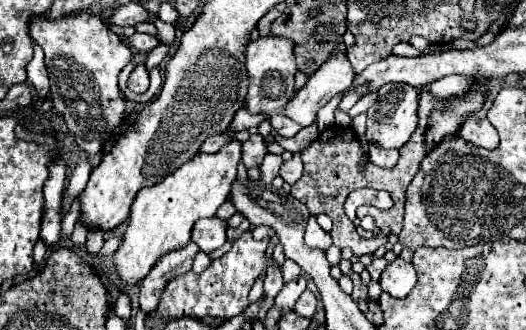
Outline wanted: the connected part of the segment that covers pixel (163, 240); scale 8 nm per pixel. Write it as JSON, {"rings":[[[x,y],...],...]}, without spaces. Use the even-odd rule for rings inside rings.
{"rings":[[[231,140],[215,154],[199,152],[195,158],[169,174],[163,182],[143,188],[137,194],[131,206],[129,226],[123,234],[119,250],[115,252],[115,268],[121,280],[127,284],[137,284],[143,280],[161,254],[181,248],[191,240],[191,228],[199,218],[215,216],[217,208],[227,200],[231,184],[237,176],[241,144],[243,142],[239,140]]]}

